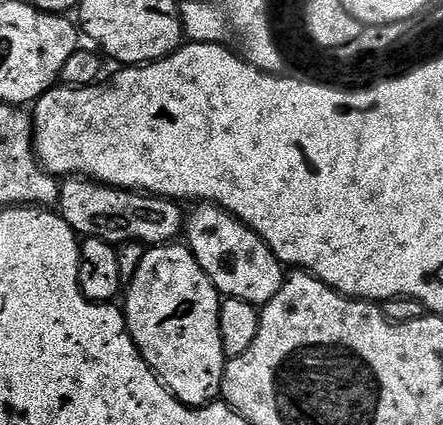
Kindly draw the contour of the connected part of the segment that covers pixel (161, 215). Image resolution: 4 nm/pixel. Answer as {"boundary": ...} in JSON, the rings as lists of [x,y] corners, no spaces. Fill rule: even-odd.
{"boundary":[[[70,177],[61,184],[56,207],[79,237],[103,239],[115,245],[172,243],[184,231],[184,211],[182,215],[178,208],[181,206],[175,200],[139,193],[134,189],[108,187],[85,177]]]}

